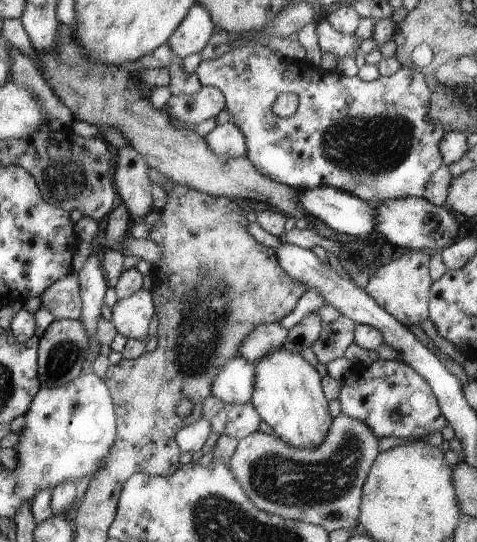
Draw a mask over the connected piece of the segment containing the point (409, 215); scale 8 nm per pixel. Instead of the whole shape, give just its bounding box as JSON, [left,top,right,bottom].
[370,197,459,253]

